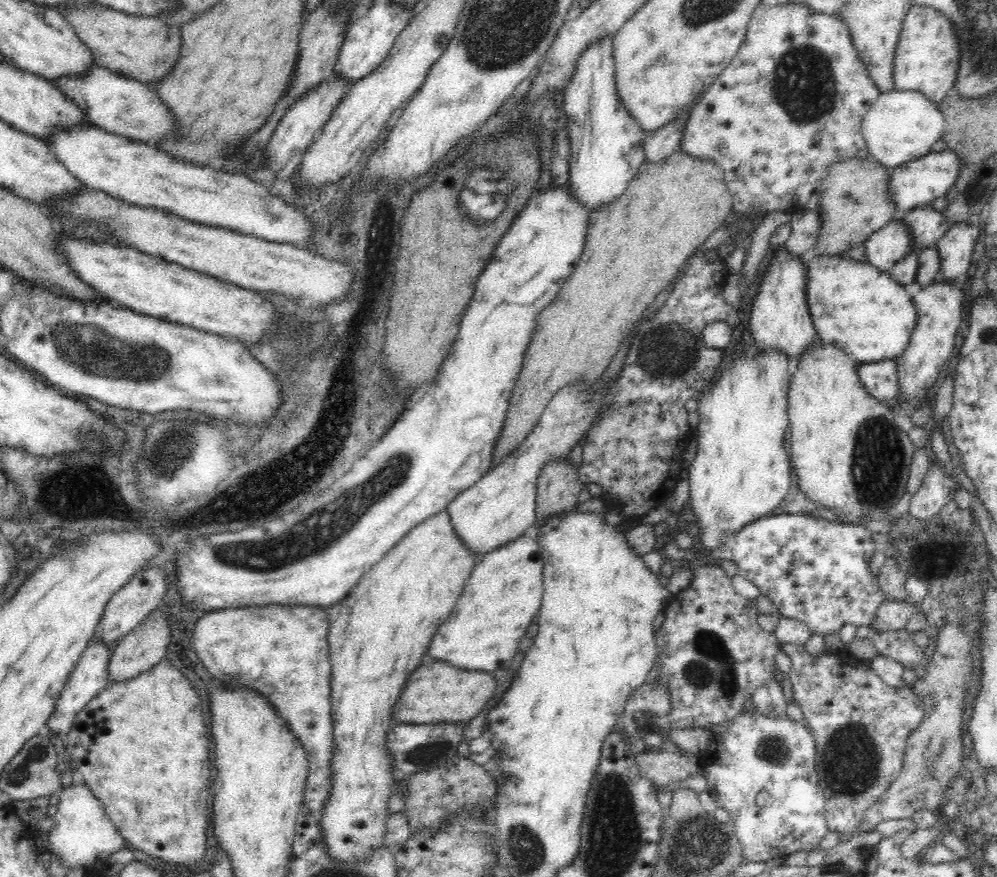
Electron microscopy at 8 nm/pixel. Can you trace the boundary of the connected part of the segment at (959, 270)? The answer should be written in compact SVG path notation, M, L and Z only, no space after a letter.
M954 223L939 238L936 244L940 255L937 281L964 281L968 267L974 261L972 253L978 232L978 227L970 223Z

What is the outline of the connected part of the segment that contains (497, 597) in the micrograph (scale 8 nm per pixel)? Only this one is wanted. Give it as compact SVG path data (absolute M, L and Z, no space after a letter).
M526 534L487 552L472 568L450 616L439 626L428 654L468 670L506 668L543 599L542 557L537 539Z

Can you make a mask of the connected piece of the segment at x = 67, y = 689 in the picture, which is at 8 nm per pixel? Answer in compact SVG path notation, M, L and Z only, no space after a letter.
M93 639L84 649L82 656L78 659L74 670L69 675L64 688L61 690L60 696L56 701L54 710L46 722L46 728L63 736L68 734L68 728L72 726L72 722L77 712L84 708L84 704L91 698L94 698L100 691L109 684L108 665L111 659L112 646L106 644L102 640Z

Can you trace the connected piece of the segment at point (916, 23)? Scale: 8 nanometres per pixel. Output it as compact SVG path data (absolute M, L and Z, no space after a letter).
M914 5L902 21L892 60L892 86L899 91L918 91L939 103L952 89L958 68L958 42L952 21L932 8Z

